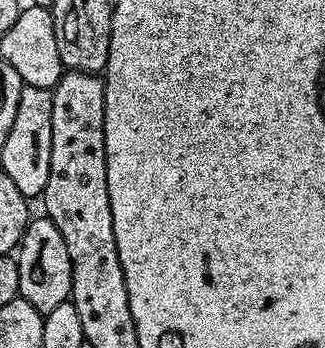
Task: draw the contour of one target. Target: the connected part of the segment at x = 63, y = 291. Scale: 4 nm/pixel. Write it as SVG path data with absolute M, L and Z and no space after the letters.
M46 216L32 217L28 221L23 240L17 247L19 263L19 297L25 299L42 315L53 312L57 304L68 301L71 297L71 261L69 248L61 232L57 232L57 224Z

